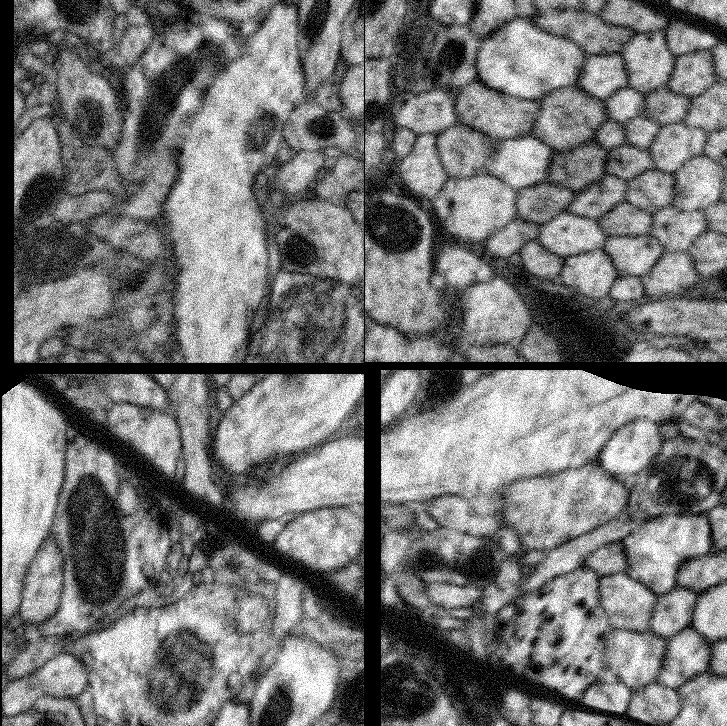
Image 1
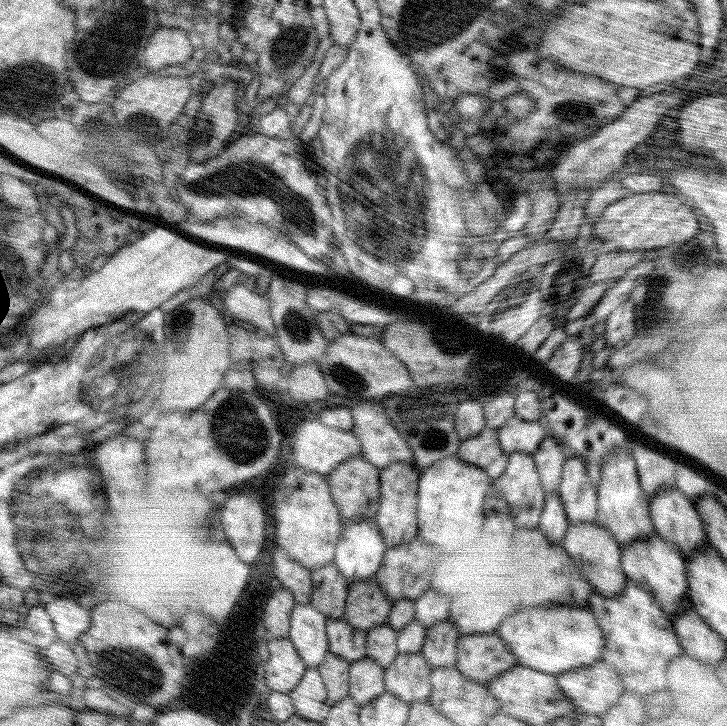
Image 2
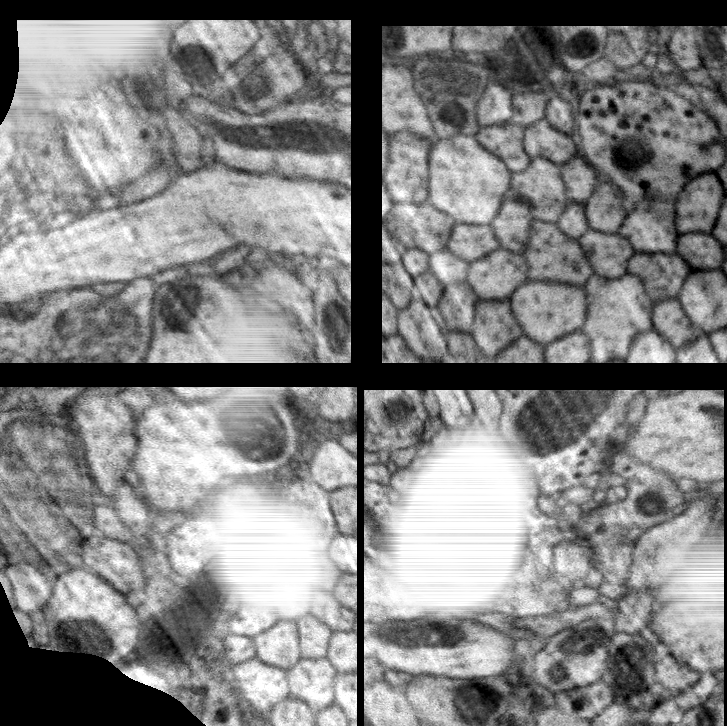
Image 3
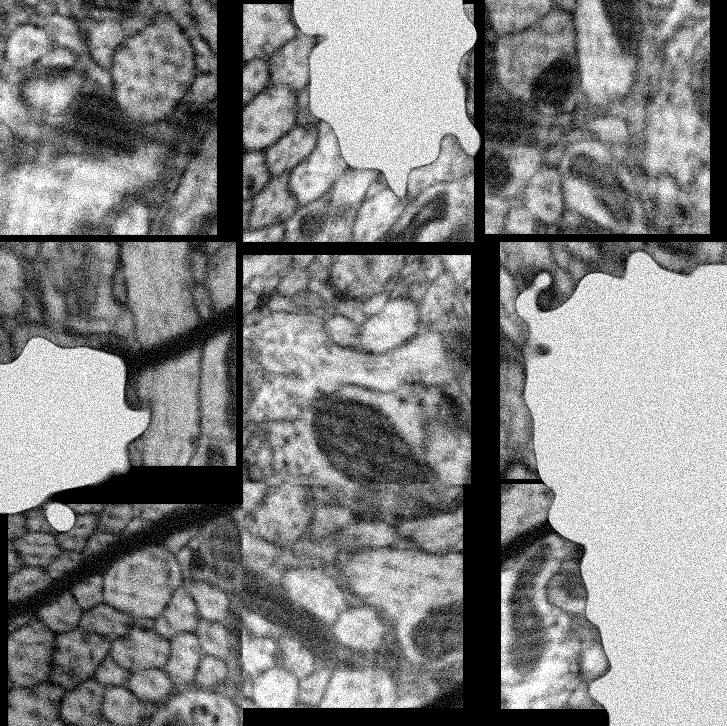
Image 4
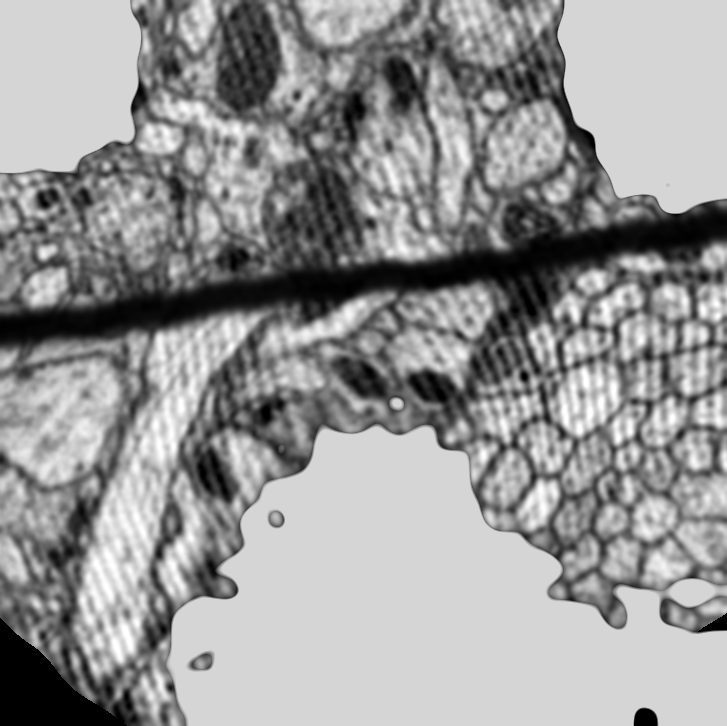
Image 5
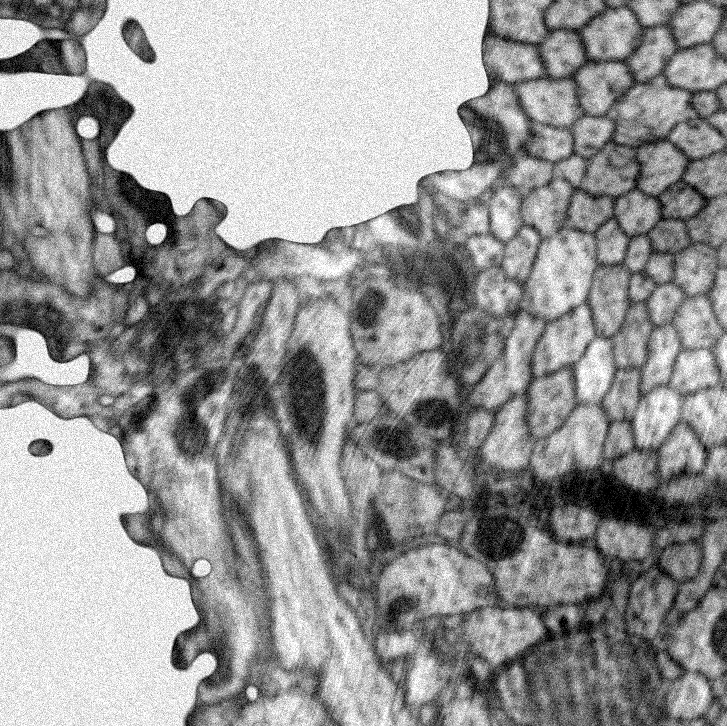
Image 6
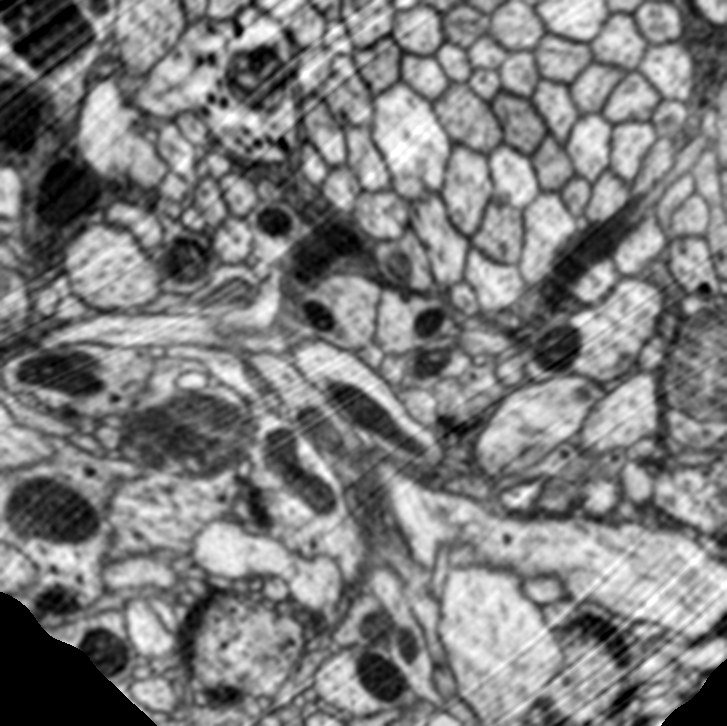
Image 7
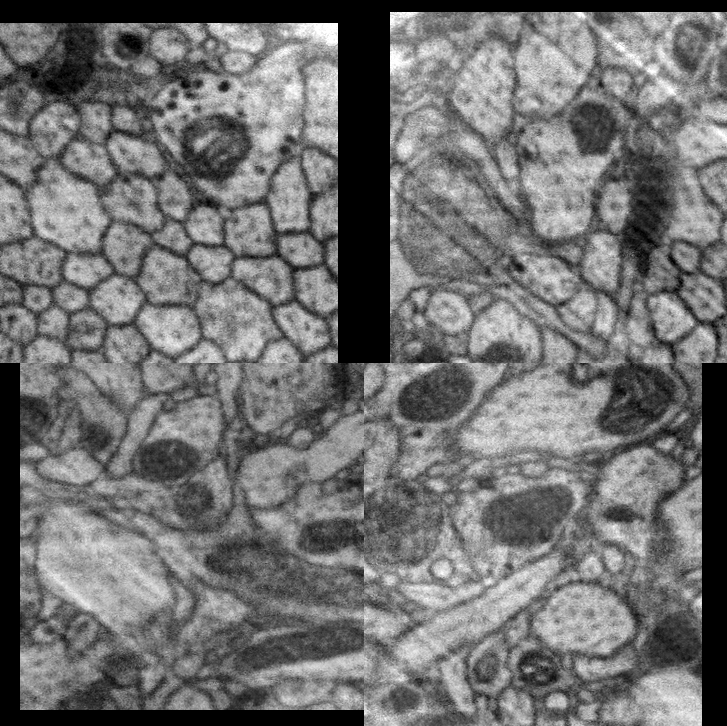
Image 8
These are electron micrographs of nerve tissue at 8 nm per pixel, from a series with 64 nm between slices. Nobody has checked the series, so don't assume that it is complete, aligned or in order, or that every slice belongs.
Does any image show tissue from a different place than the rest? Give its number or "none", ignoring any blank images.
none

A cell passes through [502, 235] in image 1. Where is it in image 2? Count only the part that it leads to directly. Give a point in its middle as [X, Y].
[296, 578]

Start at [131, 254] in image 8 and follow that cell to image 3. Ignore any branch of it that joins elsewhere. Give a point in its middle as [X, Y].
[513, 224]

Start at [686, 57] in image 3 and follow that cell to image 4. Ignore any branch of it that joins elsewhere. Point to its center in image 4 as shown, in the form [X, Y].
[26, 45]

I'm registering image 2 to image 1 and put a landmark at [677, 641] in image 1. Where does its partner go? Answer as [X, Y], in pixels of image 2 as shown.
[659, 542]

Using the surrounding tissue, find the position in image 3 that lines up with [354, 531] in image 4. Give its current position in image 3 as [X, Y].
[121, 510]

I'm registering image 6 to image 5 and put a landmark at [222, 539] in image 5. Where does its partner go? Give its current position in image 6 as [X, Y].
[432, 627]

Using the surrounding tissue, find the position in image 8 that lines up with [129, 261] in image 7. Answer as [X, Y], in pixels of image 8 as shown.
[584, 635]

